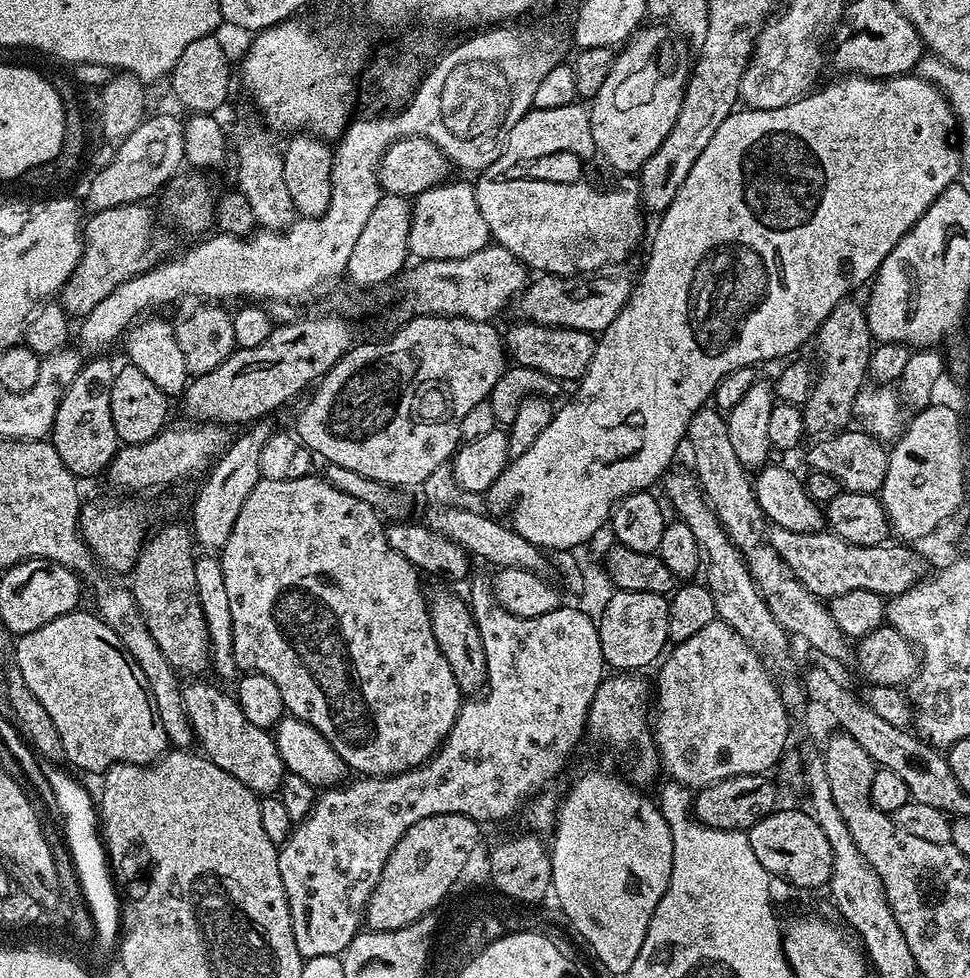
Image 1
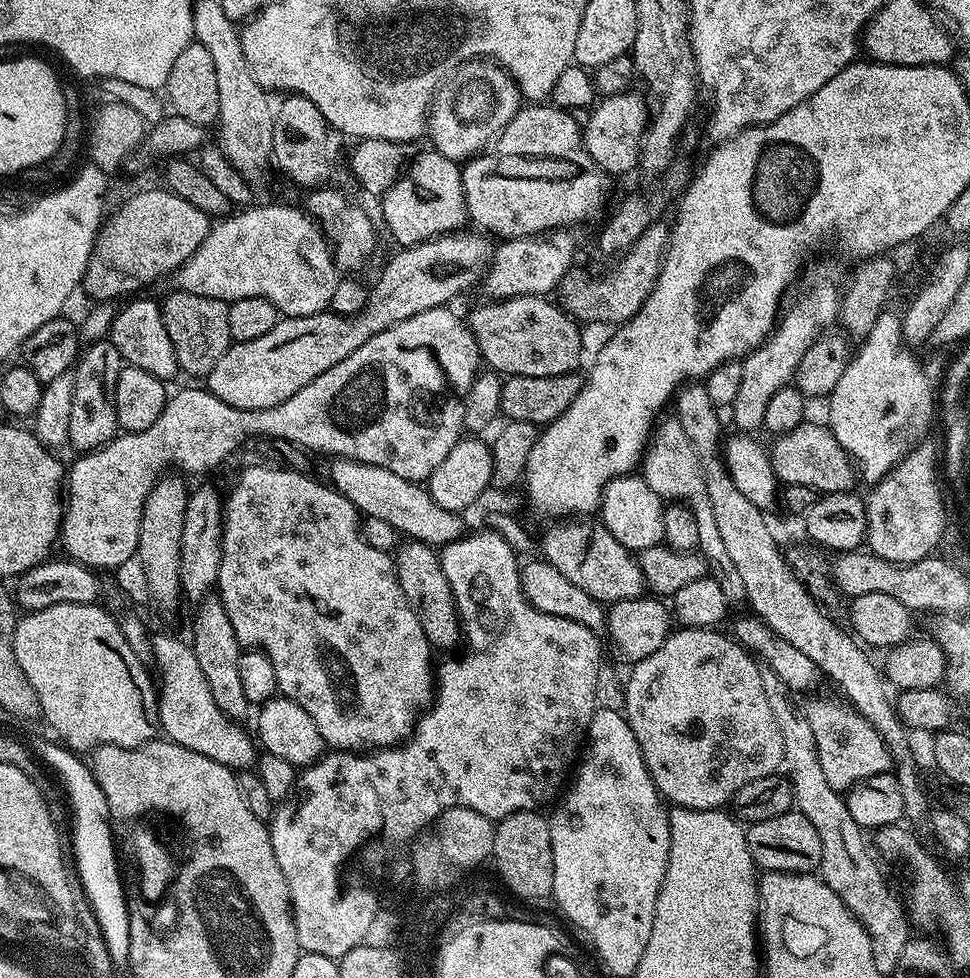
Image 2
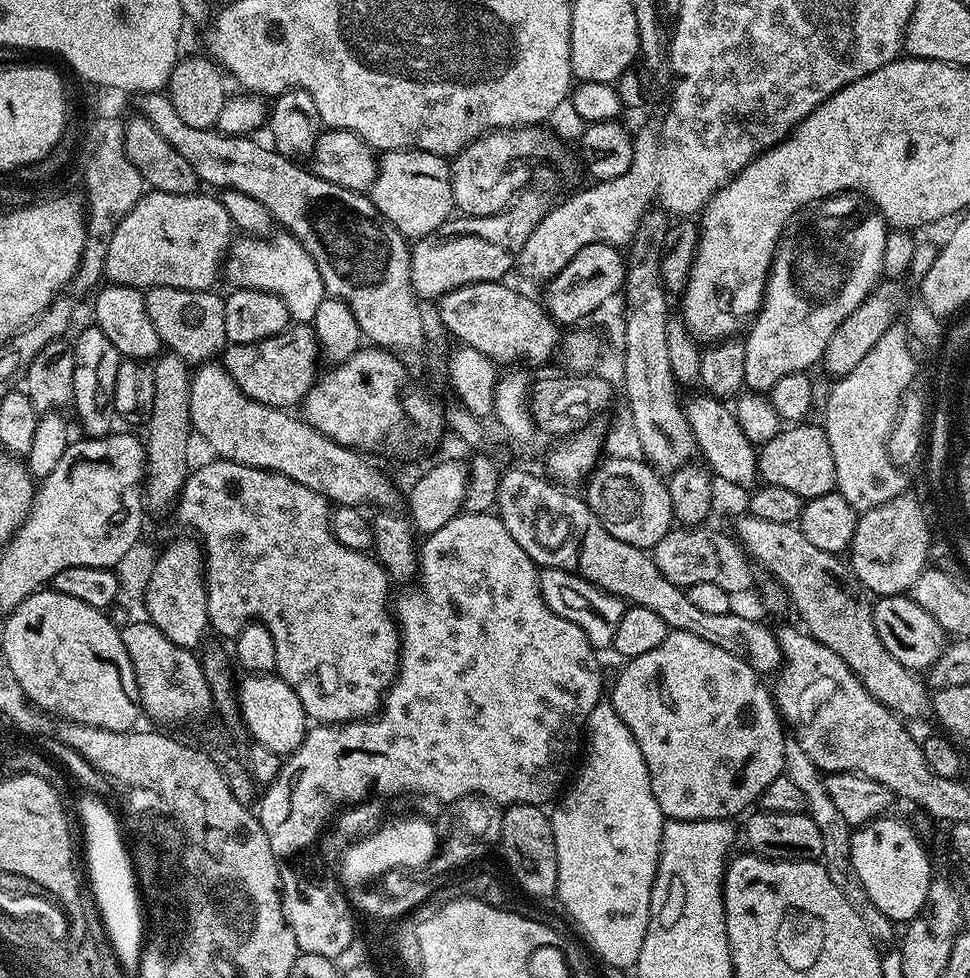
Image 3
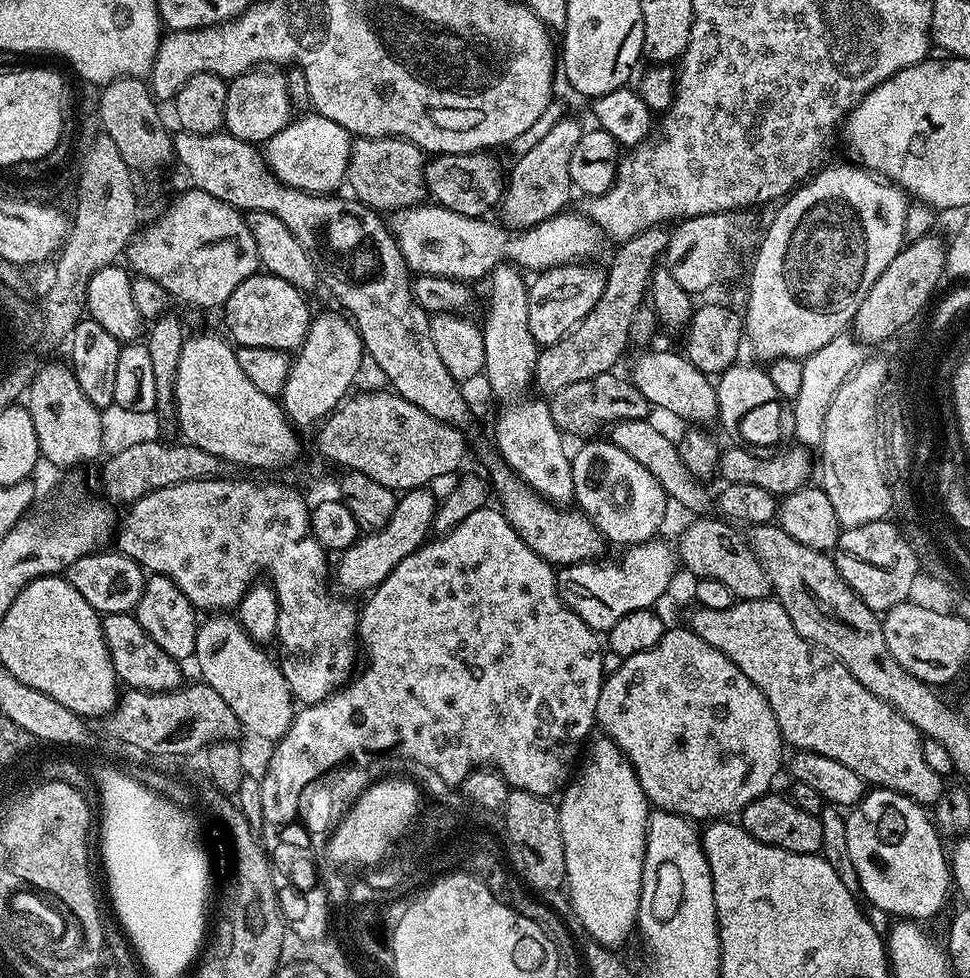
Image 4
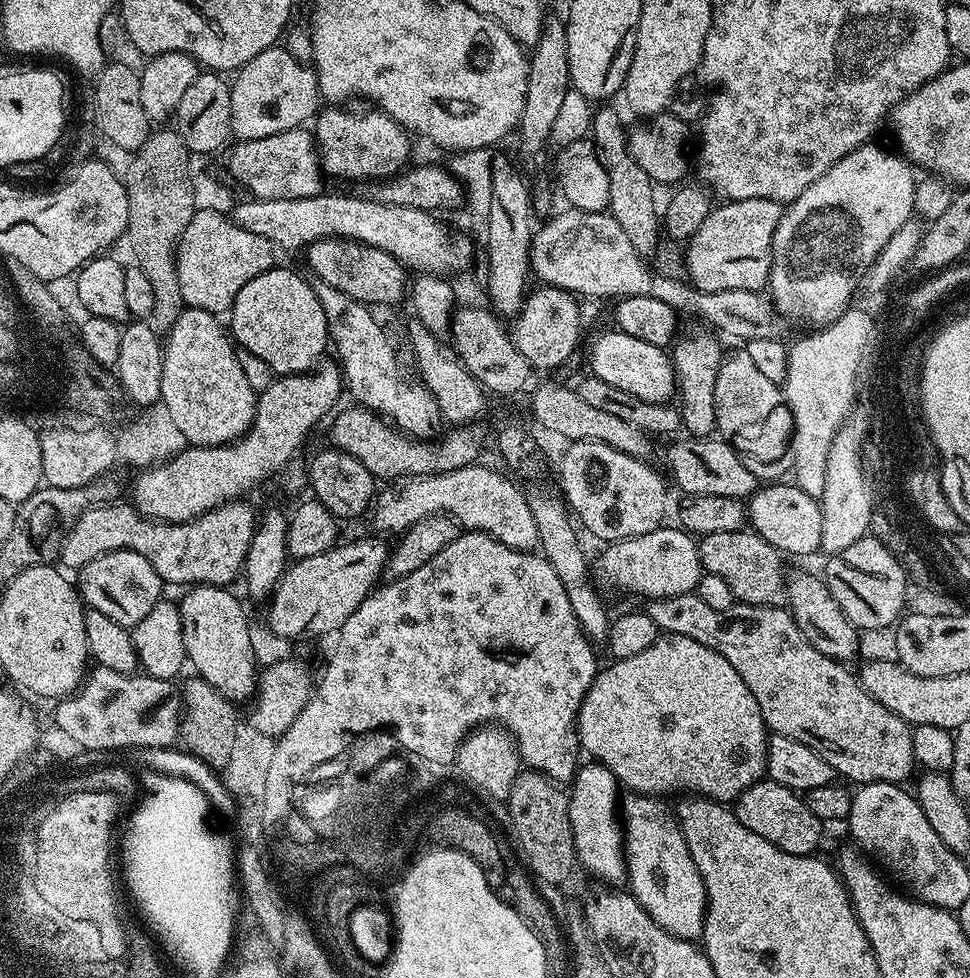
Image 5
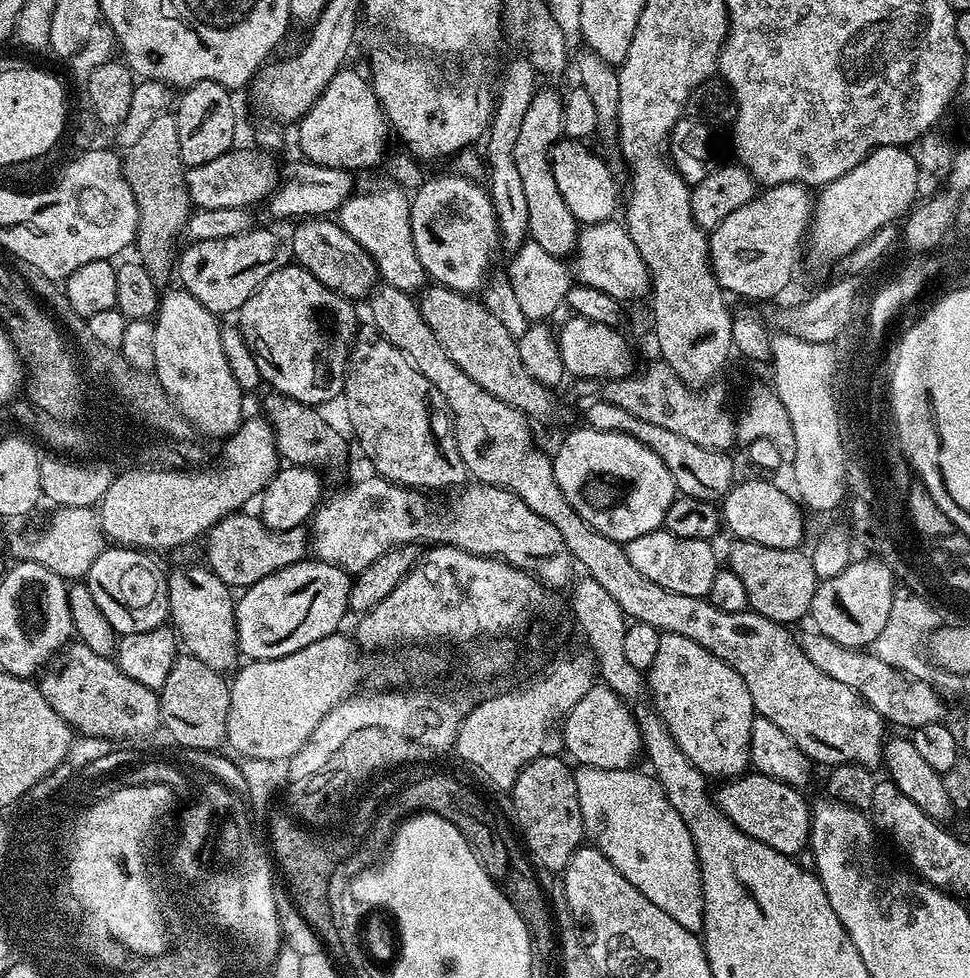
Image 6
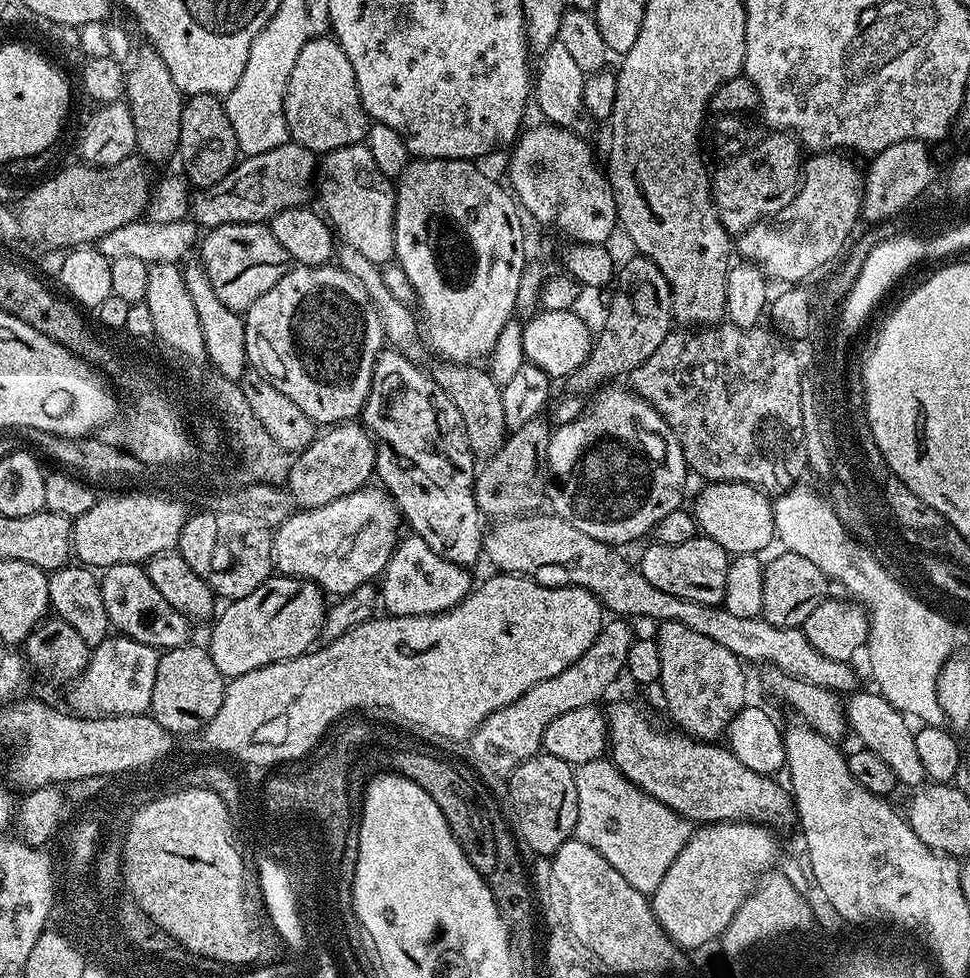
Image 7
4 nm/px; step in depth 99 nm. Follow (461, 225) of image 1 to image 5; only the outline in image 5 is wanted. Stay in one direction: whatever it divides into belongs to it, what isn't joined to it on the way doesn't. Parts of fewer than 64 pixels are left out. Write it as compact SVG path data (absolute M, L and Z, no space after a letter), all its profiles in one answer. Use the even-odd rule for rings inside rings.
M328 106L315 117L314 135L323 171L327 175L329 172L332 176L345 176L348 180L366 180L365 182L384 181L399 173L409 163L407 162L409 133L405 132L401 124L394 122L394 118L379 110L347 112L346 109L344 106Z

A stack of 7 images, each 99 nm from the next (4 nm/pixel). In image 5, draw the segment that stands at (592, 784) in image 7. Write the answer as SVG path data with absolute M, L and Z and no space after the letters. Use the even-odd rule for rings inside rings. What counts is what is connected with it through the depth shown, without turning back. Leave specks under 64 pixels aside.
M632 794L627 798L622 804L627 887L662 930L683 940L699 941L704 935L708 893L686 846L686 838L674 819L673 809L655 796Z

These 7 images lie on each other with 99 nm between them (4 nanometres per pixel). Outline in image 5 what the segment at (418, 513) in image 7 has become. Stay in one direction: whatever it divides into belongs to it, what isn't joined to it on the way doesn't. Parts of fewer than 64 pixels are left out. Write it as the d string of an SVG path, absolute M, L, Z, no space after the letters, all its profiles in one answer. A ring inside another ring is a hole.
M313 279L311 286L314 294L318 294L318 302L322 302L322 310L326 314L330 344L334 352L336 348L347 395L349 392L359 407L369 408L387 418L409 436L435 437L442 425L438 402L432 397L430 389L425 388L415 375L408 376L407 370L400 365L395 346L388 341L383 326L372 317L373 309L350 298L350 294L334 290L334 286L320 279Z

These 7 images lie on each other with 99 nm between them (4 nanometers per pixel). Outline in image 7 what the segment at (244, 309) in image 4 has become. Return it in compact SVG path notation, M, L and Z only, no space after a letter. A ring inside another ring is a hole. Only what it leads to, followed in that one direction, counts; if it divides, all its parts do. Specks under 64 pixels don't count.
M339 266L289 267L285 276L278 278L278 282L274 282L274 286L266 290L266 294L262 294L249 306L248 311L243 313L243 318L246 326L246 354L249 365L281 391L286 398L290 398L290 402L294 402L294 406L298 406L302 414L306 414L318 426L335 426L341 422L355 421L363 413L364 403L370 394L376 357L385 351L386 341L382 330L382 318L378 318L378 310L374 310L374 302L370 302L370 296L366 294L360 281L351 276L349 272L345 272Z

